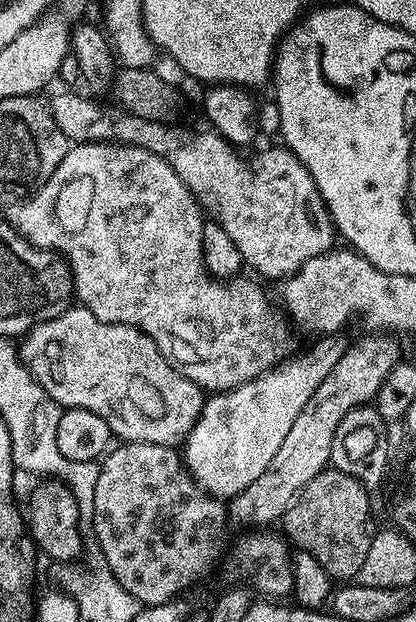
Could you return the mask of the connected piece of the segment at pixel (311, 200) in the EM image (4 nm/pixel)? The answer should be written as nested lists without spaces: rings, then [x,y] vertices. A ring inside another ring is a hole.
[[[62,90],[53,100],[50,100],[50,107],[52,110],[52,117],[58,122],[58,126],[62,130],[62,134],[68,136],[69,141],[78,144],[95,144],[97,142],[115,142],[117,144],[132,144],[136,148],[145,148],[154,154],[158,154],[171,166],[174,174],[178,174],[178,178],[182,178],[182,182],[188,189],[191,190],[193,196],[201,205],[204,204],[212,211],[211,219],[222,226],[223,230],[233,239],[234,245],[238,246],[241,251],[241,258],[243,263],[249,268],[252,267],[254,271],[261,272],[264,276],[280,276],[279,278],[287,278],[292,276],[305,262],[315,256],[321,256],[323,252],[333,251],[334,244],[332,244],[332,236],[334,237],[334,225],[332,216],[328,212],[328,205],[324,203],[322,194],[318,190],[318,186],[314,182],[312,175],[306,170],[306,166],[301,162],[297,156],[287,146],[279,146],[280,148],[268,148],[260,157],[257,158],[253,164],[247,164],[242,157],[239,156],[237,149],[229,144],[219,132],[215,130],[207,130],[208,132],[187,132],[184,128],[167,128],[170,127],[167,123],[160,123],[158,121],[147,121],[146,118],[140,118],[129,115],[128,112],[117,110],[115,107],[103,108],[96,100],[91,100],[88,96],[79,96],[76,90]]]

